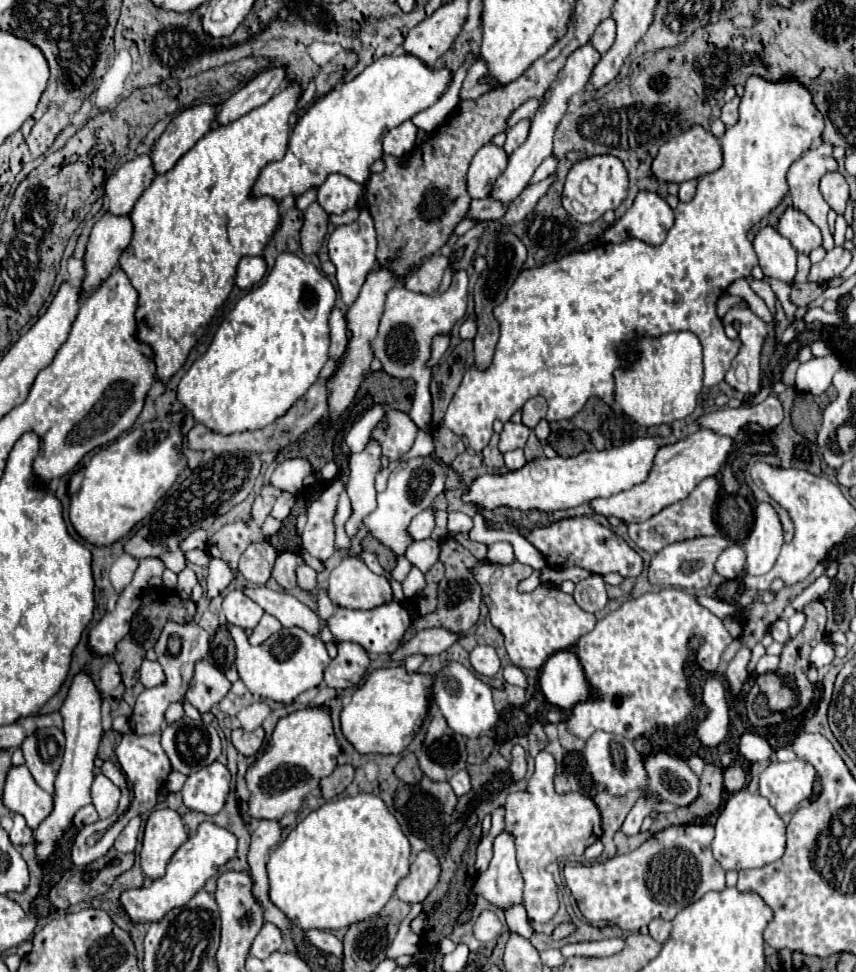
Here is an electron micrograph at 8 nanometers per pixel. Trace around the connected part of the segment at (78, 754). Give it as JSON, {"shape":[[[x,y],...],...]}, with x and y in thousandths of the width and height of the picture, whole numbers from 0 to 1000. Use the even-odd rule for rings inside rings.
{"shape":[[[91,691],[86,695],[82,710],[79,710],[79,716],[70,728],[70,735],[75,739],[77,772],[75,772],[75,782],[70,788],[70,794],[68,794],[65,805],[63,805],[63,817],[65,817],[63,833],[40,854],[40,877],[42,877],[44,889],[54,887],[63,879],[65,868],[77,858],[77,854],[84,850],[84,842],[86,842],[89,833],[105,827],[105,809],[110,802],[110,794],[107,794],[110,780],[112,780],[112,772],[114,772],[114,765],[119,759],[117,724],[119,724],[119,718],[117,718],[117,712],[114,712],[110,700],[100,691]]]}

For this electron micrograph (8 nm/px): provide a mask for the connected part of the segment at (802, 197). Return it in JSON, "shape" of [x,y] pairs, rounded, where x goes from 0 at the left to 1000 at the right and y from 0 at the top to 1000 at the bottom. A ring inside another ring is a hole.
{"shape":[[[958,146],[951,154],[946,152],[937,163],[932,163],[932,165],[923,171],[923,175],[921,175],[921,189],[923,189],[923,202],[925,202],[925,206],[928,206],[928,214],[942,218],[942,220],[946,222],[946,226],[960,237],[960,243],[963,243],[963,251],[960,251],[960,253],[963,253],[965,257],[972,257],[972,255],[974,255],[974,247],[972,247],[972,241],[970,241],[967,230],[965,230],[965,220],[967,220],[970,212],[967,212],[967,208],[963,206],[963,202],[958,200],[956,189],[958,189],[958,183],[960,183],[965,177],[977,177],[977,175],[979,175],[979,167],[974,165],[972,154],[974,154],[972,148]]]}

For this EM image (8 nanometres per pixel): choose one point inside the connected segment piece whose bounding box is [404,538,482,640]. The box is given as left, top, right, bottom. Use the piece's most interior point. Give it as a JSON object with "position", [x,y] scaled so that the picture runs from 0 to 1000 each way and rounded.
{"position":[536,613]}

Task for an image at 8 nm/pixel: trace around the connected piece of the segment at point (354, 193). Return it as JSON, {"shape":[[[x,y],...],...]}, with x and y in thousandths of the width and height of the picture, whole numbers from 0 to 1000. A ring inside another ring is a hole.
{"shape":[[[386,179],[381,187],[371,193],[371,208],[383,220],[400,220],[409,214],[416,214],[423,195],[425,193],[409,183],[400,179]]]}

